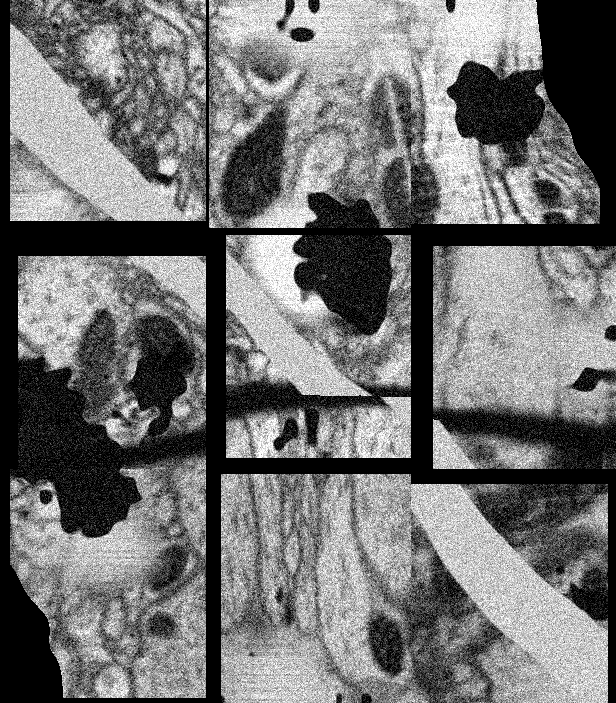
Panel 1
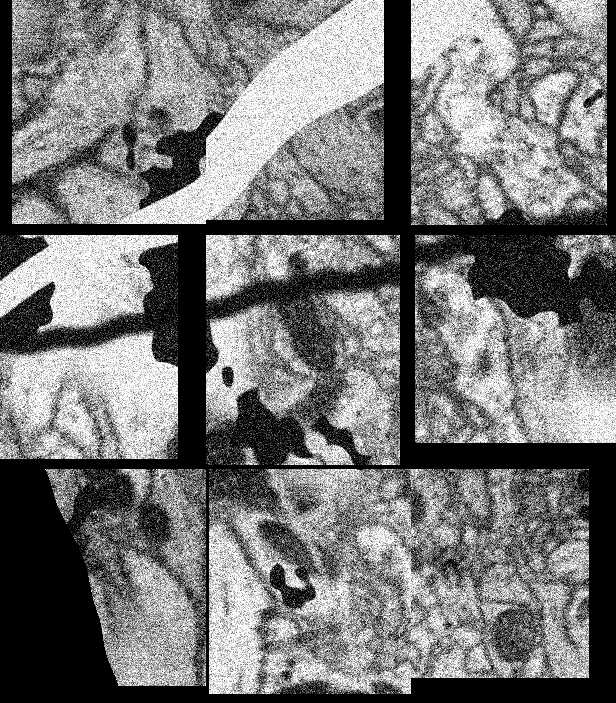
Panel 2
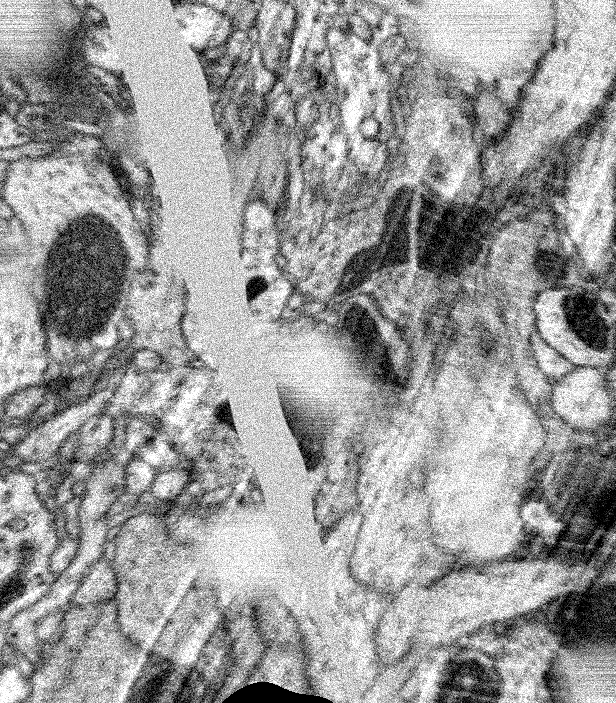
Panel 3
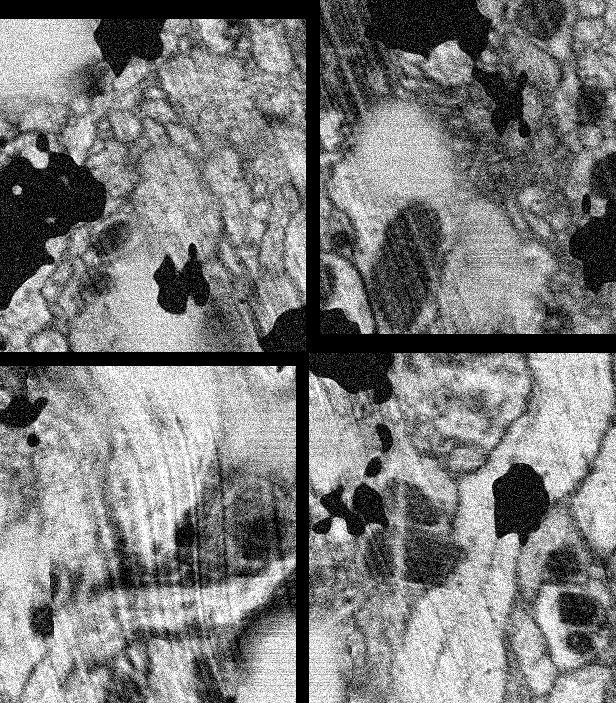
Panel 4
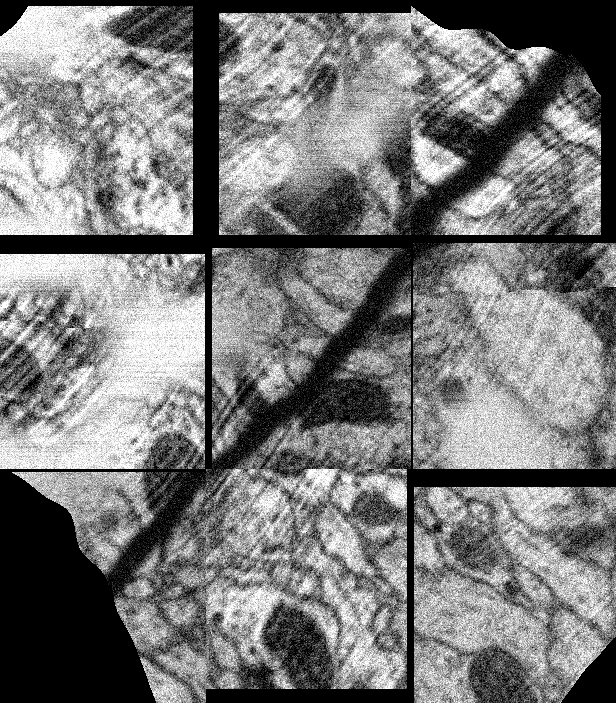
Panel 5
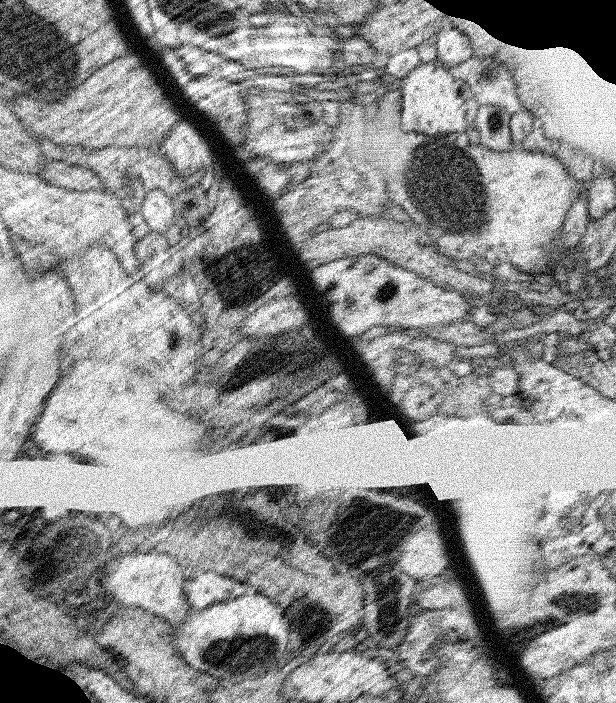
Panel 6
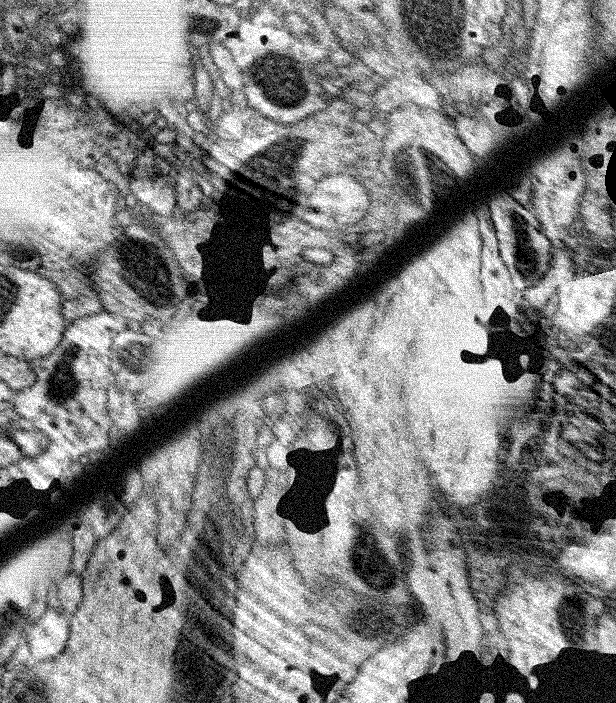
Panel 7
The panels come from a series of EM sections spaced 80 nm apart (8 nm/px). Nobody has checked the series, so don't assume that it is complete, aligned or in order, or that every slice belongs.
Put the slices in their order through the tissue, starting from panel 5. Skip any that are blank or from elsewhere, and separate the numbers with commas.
5, 6, 3, 2, 4, 1, 7

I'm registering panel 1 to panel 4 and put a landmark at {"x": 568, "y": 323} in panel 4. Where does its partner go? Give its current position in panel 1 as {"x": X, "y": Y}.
{"x": 256, "y": 359}

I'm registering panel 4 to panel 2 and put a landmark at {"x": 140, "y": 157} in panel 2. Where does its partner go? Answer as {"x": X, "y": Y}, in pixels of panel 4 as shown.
{"x": 86, "y": 558}

